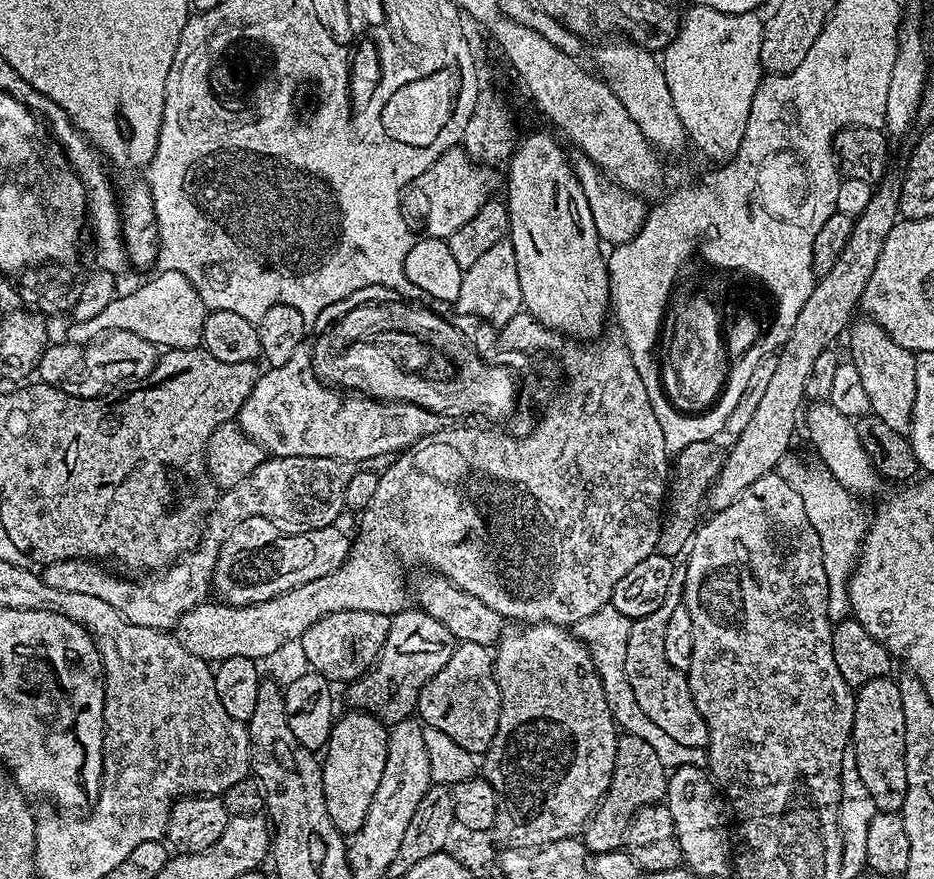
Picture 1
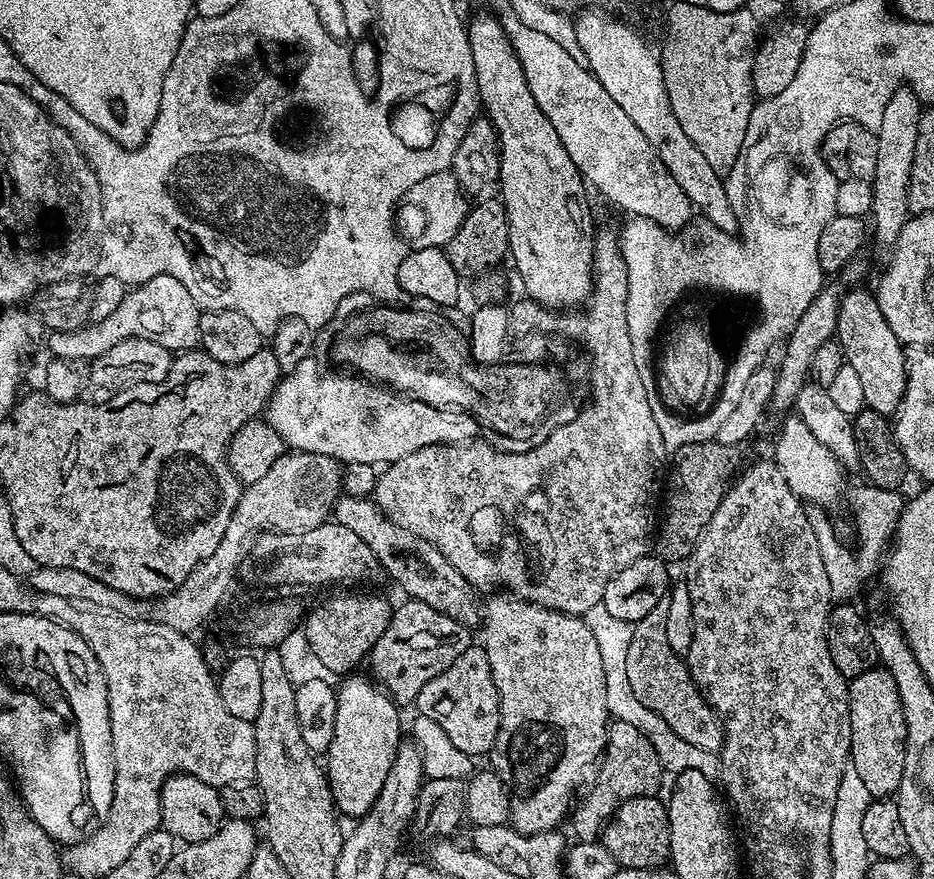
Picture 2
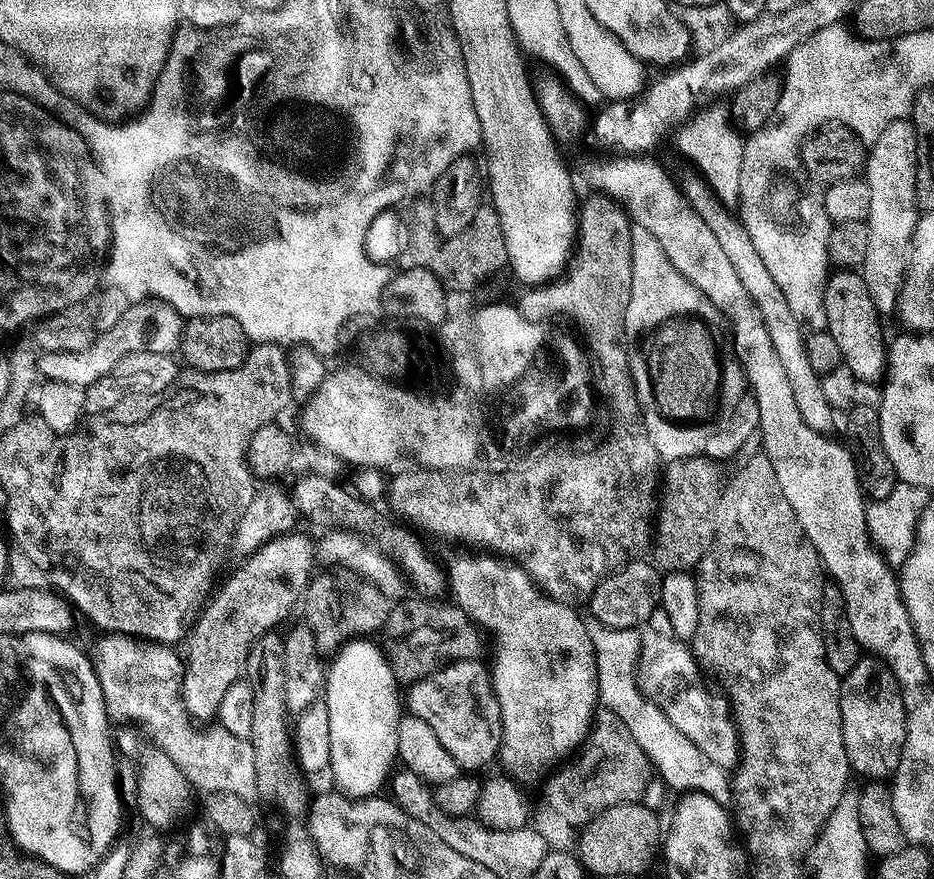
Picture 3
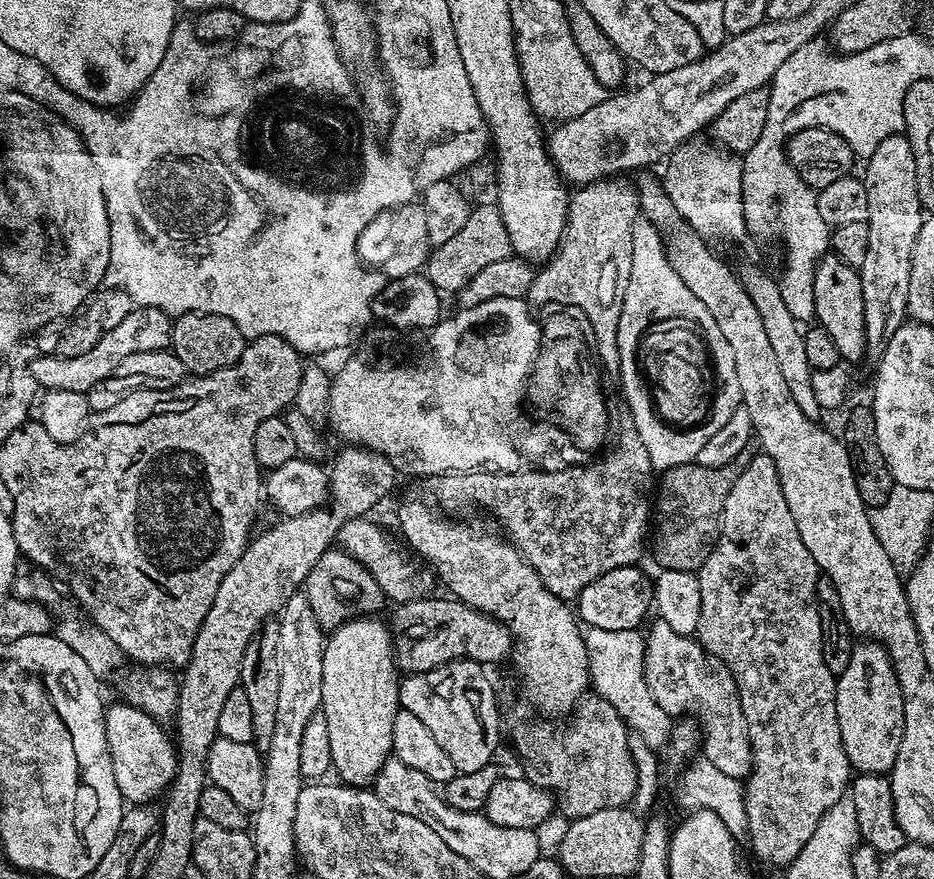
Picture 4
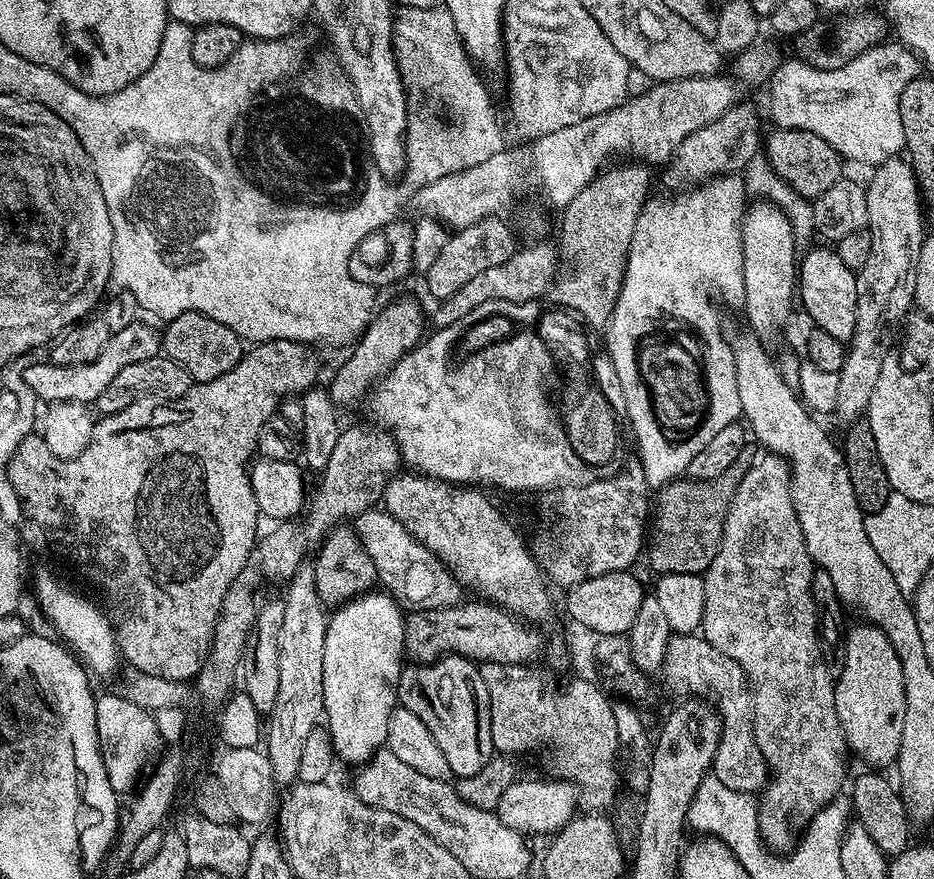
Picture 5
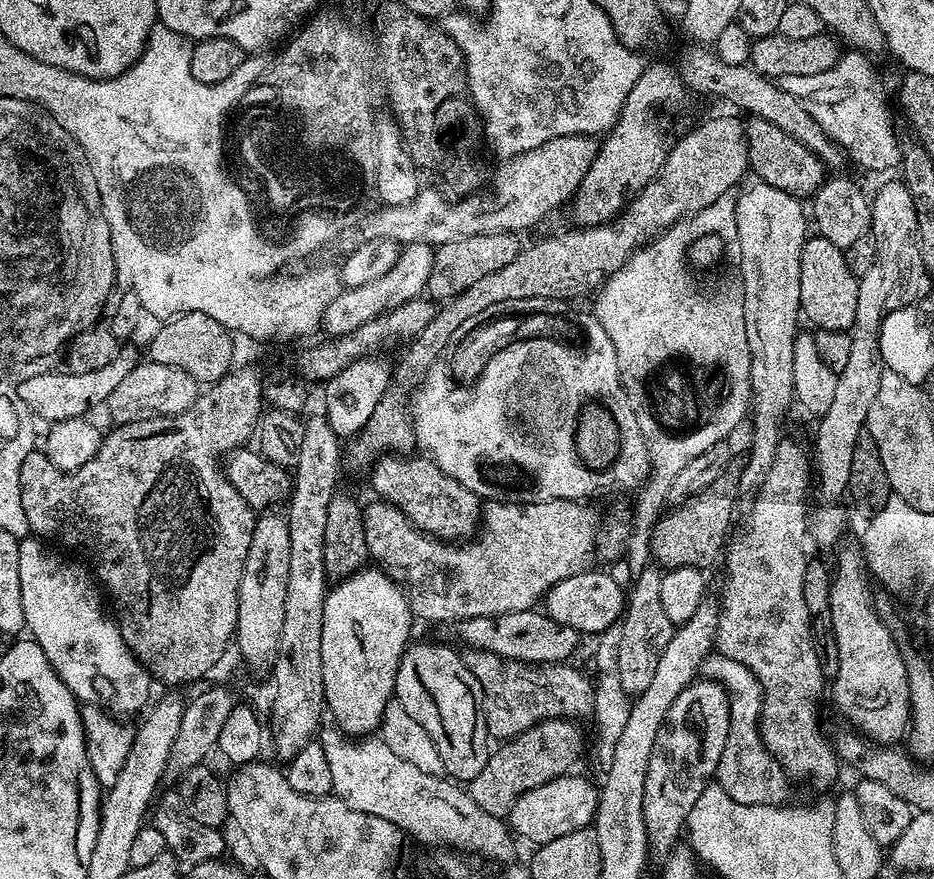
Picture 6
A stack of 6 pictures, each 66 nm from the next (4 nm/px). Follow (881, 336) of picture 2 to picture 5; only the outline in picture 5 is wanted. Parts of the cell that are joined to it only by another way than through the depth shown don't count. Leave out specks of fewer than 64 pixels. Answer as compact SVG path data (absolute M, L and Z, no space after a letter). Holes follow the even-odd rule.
M835 247L812 248L803 253L798 264L798 304L808 311L808 316L815 327L826 330L834 338L849 341L856 325L856 303L858 286L856 272L842 258L838 258Z

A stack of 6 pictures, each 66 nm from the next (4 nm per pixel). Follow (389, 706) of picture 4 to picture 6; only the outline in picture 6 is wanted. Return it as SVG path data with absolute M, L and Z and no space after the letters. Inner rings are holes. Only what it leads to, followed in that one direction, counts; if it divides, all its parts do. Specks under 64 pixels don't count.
M365 566L353 576L333 583L327 589L325 609L322 610L321 666L324 702L332 711L335 727L349 738L371 736L384 721L388 701L396 691L396 675L404 649L410 643L414 617L405 589L393 582L376 566Z

